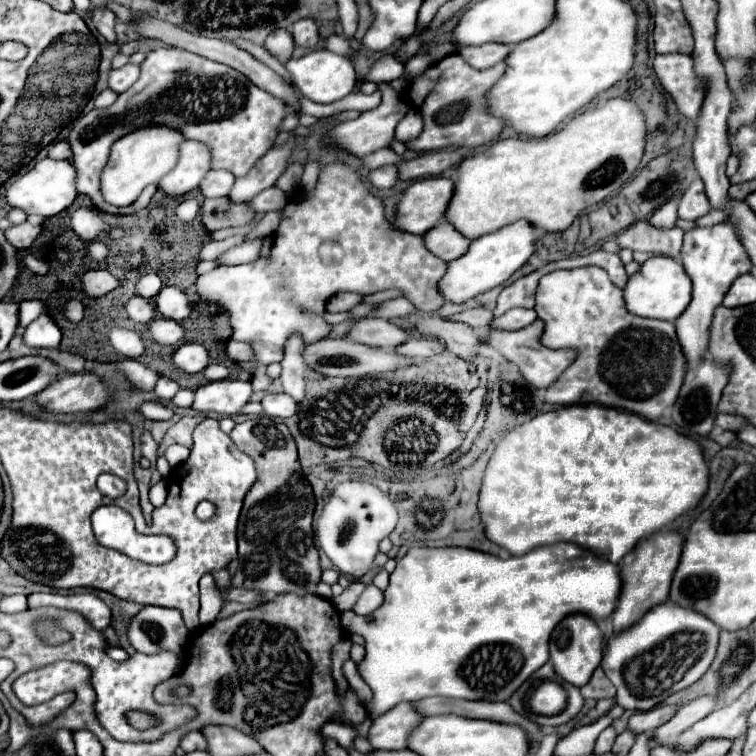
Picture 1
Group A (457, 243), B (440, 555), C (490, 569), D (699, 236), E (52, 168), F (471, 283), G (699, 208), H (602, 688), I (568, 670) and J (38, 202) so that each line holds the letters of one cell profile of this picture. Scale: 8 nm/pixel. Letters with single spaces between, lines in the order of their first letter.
A
B C
D
E J
F
G
H
I

